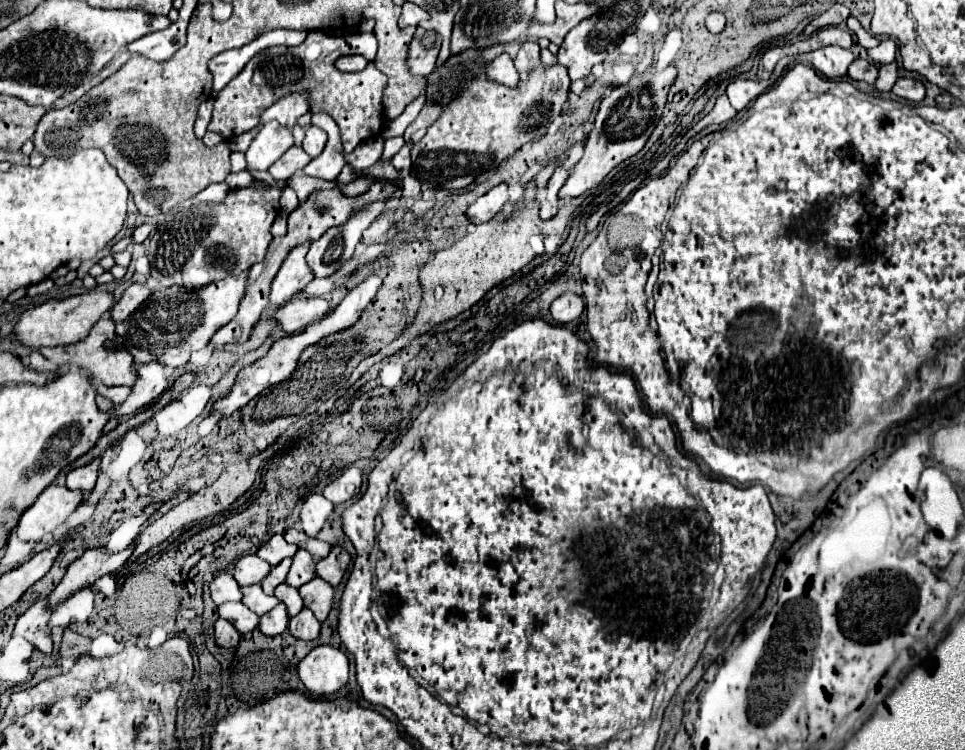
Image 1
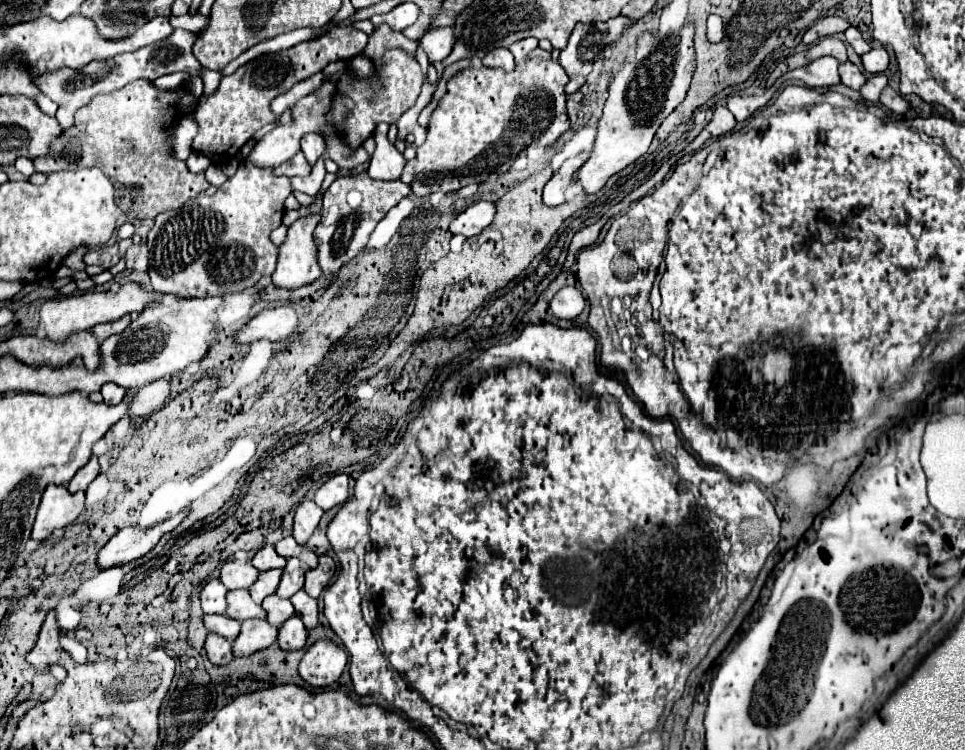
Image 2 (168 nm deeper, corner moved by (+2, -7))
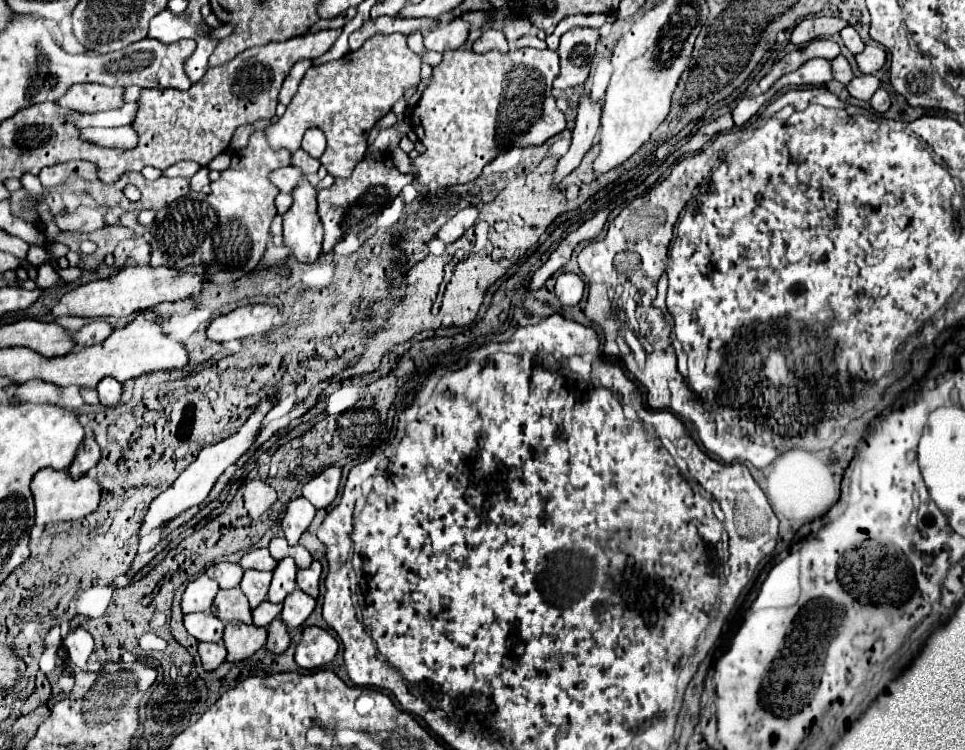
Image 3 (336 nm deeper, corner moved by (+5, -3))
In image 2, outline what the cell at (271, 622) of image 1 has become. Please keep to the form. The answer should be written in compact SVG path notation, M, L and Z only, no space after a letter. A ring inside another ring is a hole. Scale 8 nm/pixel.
M247 619L241 623L239 637L233 643L235 657L247 657L255 651L267 649L277 641L277 627L269 625L265 619Z

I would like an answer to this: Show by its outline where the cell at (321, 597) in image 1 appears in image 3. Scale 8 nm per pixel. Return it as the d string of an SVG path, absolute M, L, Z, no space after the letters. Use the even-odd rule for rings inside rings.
M298 587L284 599L284 609L280 613L280 617L284 619L284 623L294 629L294 627L300 627L308 617L310 613L314 611L314 605L316 601L306 595L304 591L300 591Z

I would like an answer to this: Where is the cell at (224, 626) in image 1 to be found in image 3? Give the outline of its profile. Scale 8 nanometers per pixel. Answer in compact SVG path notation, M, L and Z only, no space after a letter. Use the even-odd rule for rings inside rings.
M202 641L198 645L198 653L200 653L200 659L202 659L202 667L206 671L212 671L212 669L216 669L218 665L222 665L226 661L226 649L224 649L222 643Z

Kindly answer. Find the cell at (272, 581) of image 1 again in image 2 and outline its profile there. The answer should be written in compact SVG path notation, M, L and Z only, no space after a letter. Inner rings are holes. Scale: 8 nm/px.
M271 569L271 571L259 573L257 581L249 587L249 593L251 593L253 601L255 601L257 605L261 605L267 595L273 595L273 593L275 593L279 581L281 581L281 569Z

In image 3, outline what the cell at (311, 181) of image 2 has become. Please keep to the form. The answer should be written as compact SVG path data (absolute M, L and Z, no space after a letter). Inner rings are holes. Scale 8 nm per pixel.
M292 165L284 169L276 169L276 173L270 173L270 181L274 181L282 193L292 193L294 187L300 183L300 179L302 179L302 171Z

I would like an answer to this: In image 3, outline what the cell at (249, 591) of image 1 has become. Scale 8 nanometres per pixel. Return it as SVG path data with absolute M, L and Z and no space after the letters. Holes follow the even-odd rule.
M240 587L220 589L216 595L216 601L212 605L212 613L216 617L220 617L224 623L228 623L228 621L252 623L252 609Z

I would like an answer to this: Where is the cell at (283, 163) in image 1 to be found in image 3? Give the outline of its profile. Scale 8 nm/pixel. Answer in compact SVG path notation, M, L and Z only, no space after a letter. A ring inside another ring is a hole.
M298 149L296 153L292 153L292 165L294 165L294 167L300 167L306 175L310 175L310 173L316 173L316 171L318 171L320 161L314 159L314 157L310 157L310 155L304 153L302 149Z

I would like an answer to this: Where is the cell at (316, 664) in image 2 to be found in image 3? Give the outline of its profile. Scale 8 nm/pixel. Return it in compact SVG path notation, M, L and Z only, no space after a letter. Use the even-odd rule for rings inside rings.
M306 627L296 647L296 663L302 669L320 669L338 653L338 641L322 627Z

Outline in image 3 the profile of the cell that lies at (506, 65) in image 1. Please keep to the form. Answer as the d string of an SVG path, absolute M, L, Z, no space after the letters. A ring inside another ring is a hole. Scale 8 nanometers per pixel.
M490 29L488 33L482 33L482 37L474 43L474 53L488 53L488 51L500 51L500 53L508 53L508 43L502 31L494 31Z

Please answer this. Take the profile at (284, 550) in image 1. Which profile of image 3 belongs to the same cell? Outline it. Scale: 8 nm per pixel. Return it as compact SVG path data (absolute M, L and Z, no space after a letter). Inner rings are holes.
M254 549L250 553L246 553L240 559L240 565L244 569L258 569L258 571L274 571L278 561L270 555L268 549Z

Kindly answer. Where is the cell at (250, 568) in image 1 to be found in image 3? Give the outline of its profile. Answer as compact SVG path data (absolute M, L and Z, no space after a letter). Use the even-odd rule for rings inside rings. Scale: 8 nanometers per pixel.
M222 561L222 563L214 563L206 569L206 575L212 577L220 589L230 589L230 587L238 587L240 579L244 575L244 567L240 563L230 563L230 561Z

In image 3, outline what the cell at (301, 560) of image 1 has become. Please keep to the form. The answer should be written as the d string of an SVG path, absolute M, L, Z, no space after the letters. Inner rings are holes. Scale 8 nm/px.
M284 557L274 569L274 577L272 577L270 591L268 591L268 601L282 603L286 595L292 593L296 587L296 573L298 573L298 567L292 561L292 557Z

